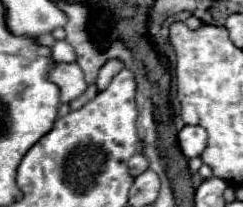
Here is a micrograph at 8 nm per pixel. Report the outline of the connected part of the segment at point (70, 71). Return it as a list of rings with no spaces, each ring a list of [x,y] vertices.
[[[57,63],[49,73],[49,81],[59,87],[61,103],[71,103],[87,89],[83,71],[77,63]]]

